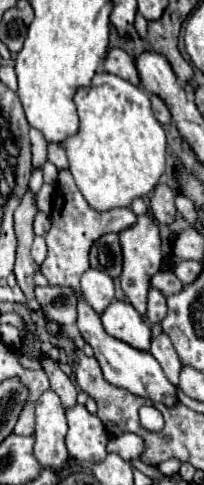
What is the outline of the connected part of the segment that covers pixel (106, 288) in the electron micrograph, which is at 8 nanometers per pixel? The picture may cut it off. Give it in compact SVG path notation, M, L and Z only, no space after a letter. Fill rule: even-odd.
M90 268L88 272L84 272L80 280L80 290L84 300L94 308L96 314L102 314L114 300L114 282L108 274L100 270Z

